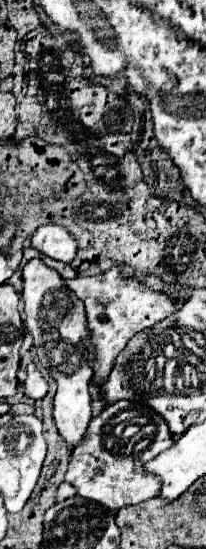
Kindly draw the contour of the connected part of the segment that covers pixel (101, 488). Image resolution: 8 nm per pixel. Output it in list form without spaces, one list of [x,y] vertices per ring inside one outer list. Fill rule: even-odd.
[[[118,400],[108,404],[90,420],[86,440],[72,450],[66,482],[78,488],[78,496],[120,510],[130,504],[156,498],[162,480],[144,470],[144,464],[174,444],[174,436],[166,420],[148,404],[138,400]]]

